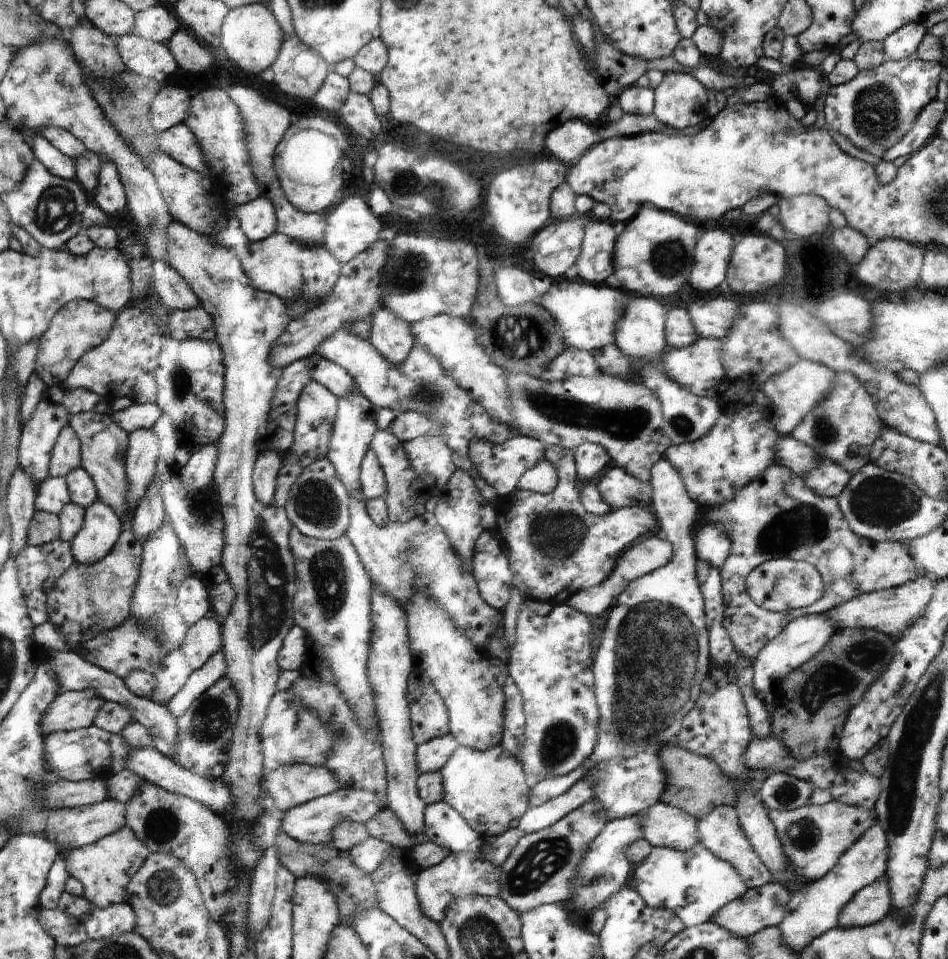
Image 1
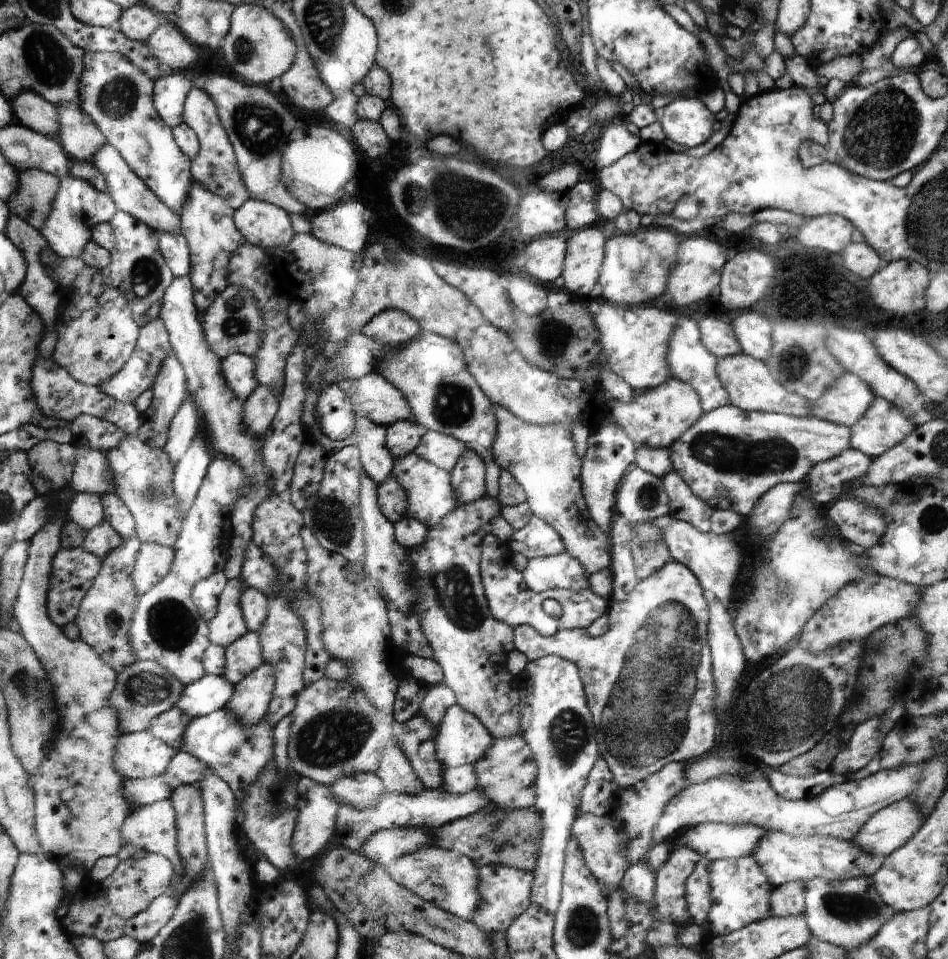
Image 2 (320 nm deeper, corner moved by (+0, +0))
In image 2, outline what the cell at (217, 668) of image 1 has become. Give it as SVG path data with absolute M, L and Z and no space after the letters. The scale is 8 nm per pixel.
M247 631L244 636L229 644L226 650L227 672L224 676L234 685L265 662L261 638L254 631Z

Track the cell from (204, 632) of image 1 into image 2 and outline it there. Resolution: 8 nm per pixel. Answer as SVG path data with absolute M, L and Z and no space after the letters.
M238 575L228 579L219 596L217 611L207 622L209 639L214 644L227 647L247 633L246 621L241 609L241 596L246 584Z

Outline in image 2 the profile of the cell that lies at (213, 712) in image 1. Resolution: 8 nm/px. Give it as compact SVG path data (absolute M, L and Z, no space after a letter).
M268 663L262 664L234 685L235 693L226 709L236 713L243 723L256 724L267 716L270 701L273 699L275 680L275 668Z

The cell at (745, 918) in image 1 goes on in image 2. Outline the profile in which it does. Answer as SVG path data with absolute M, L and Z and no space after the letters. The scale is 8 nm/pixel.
M790 881L774 887L774 894L771 894L771 916L796 916L804 912L805 884L803 881Z

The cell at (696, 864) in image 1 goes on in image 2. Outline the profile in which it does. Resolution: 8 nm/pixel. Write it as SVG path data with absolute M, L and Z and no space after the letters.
M752 855L712 861L709 866L709 881L712 910L708 911L708 920L704 922L706 926L702 924L704 932L718 936L727 935L771 916L771 894L774 894L774 884Z

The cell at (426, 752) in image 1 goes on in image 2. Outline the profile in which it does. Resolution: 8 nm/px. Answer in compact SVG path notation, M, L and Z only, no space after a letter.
M452 705L437 732L437 758L443 768L474 765L494 746L490 730L460 705Z

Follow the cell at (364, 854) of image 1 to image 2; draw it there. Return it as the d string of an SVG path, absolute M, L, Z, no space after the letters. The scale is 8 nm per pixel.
M430 845L416 854L409 854L386 870L390 870L390 874L394 874L394 880L402 882L402 886L410 886L414 894L422 894L422 898L434 902L436 906L442 906L442 910L450 910L450 914L470 921L477 916L483 902L480 890L481 868L466 855Z

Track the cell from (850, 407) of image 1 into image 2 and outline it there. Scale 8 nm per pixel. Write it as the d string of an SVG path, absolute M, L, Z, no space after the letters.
M878 397L867 414L850 428L852 448L876 458L900 445L916 430L916 425L900 407Z

